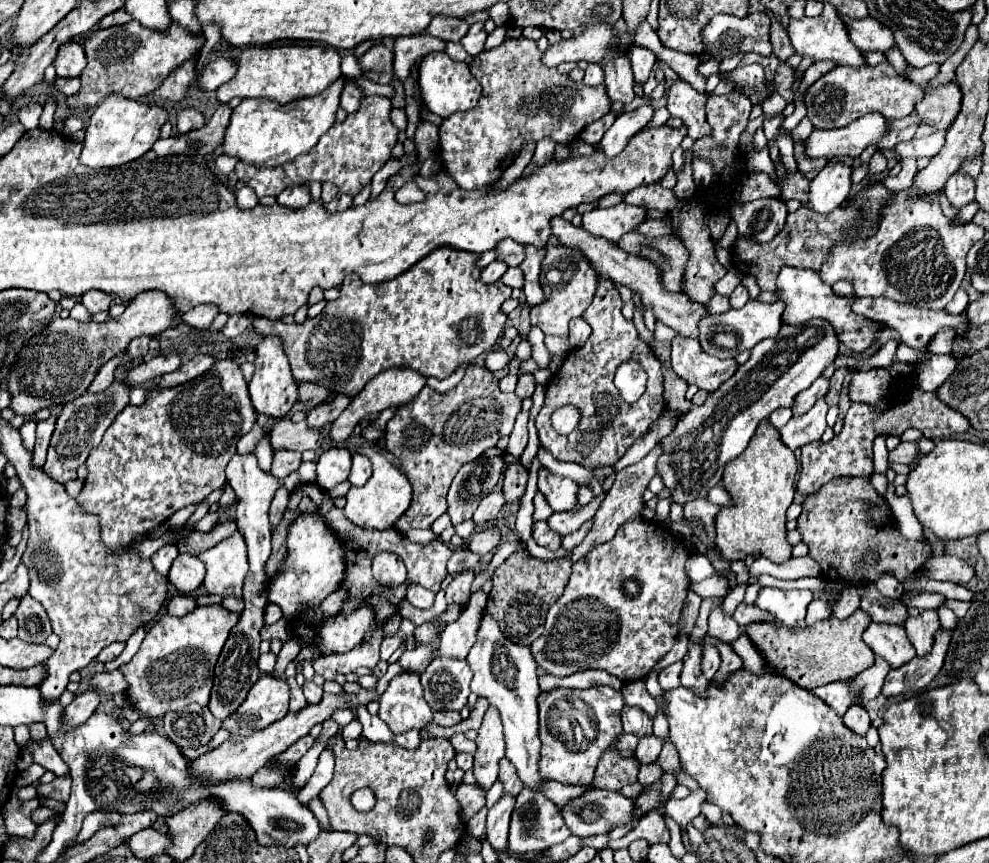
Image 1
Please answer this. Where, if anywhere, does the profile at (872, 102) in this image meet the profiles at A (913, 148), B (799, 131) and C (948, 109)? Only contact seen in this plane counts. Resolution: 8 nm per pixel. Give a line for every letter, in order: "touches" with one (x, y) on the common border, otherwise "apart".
A: apart
B: touches (811, 121)
C: touches (919, 101)

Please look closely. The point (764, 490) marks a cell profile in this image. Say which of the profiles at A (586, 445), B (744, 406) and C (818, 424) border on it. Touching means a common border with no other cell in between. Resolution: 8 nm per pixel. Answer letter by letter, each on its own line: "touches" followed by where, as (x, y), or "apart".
A: apart
B: touches (743, 451)
C: touches (783, 441)

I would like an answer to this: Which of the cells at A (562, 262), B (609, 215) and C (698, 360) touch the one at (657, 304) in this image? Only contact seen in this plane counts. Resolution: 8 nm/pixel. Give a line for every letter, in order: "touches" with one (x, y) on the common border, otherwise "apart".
A: touches (581, 256)
B: touches (598, 236)
C: touches (687, 337)

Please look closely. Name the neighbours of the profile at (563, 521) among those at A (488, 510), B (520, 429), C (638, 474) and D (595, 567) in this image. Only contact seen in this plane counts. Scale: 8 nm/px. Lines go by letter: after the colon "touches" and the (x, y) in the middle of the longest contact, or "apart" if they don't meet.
A: apart
B: apart
C: touches (600, 505)
D: apart

